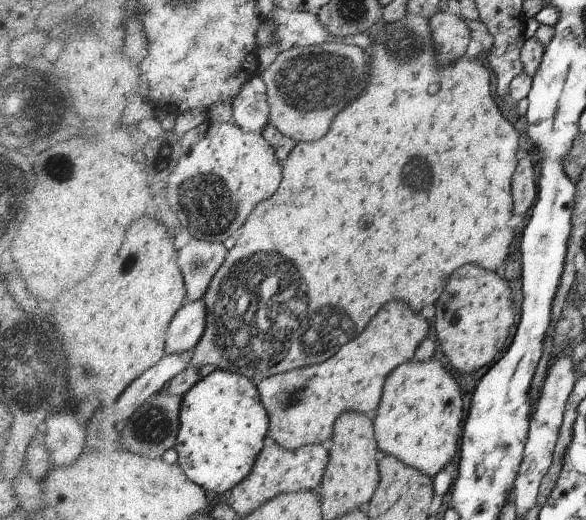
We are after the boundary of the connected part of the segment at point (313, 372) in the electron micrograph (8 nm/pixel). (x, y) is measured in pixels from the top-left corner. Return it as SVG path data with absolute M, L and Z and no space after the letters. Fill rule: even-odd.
M389 303L389 307L373 319L373 327L343 347L333 359L329 359L329 363L273 375L259 383L263 403L271 419L270 440L295 451L305 445L333 440L337 419L345 411L369 413L377 409L385 377L397 365L413 359L415 349L427 333L429 325L419 313L413 313L405 303Z

